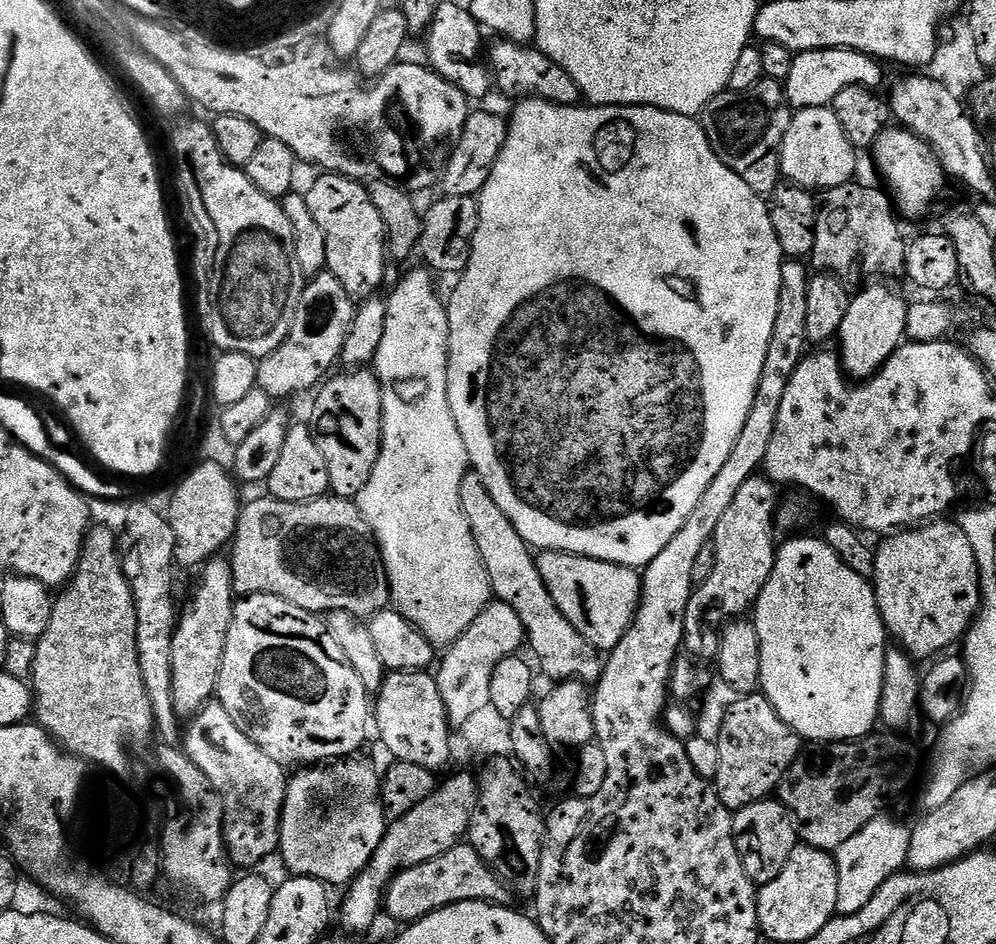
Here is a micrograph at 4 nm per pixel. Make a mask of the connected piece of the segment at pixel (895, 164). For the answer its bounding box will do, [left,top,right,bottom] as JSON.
[872,126,946,220]

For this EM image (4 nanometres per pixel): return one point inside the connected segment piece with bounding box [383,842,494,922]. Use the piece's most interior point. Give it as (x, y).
(459, 875)

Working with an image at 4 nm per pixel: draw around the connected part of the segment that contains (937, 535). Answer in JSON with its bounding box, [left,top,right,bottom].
[870,518,980,662]

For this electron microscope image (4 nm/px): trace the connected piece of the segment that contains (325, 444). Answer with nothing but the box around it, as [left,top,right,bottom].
[310,370,384,498]

